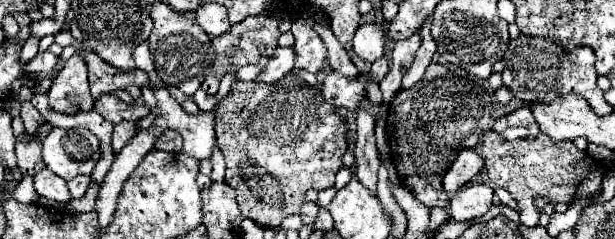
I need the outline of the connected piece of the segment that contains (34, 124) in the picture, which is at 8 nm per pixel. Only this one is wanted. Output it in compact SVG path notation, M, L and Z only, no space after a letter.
M29 101L21 103L21 119L23 119L23 123L25 123L25 131L27 131L29 135L35 135L35 131L37 131L39 125L43 123L41 113L39 113Z

